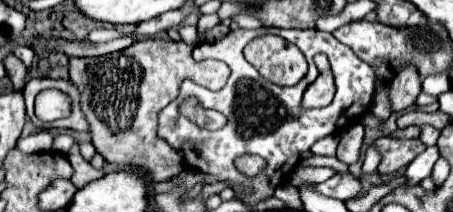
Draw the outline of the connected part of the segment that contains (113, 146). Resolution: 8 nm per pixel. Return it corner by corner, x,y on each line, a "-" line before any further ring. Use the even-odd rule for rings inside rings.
142,39
124,51
110,53
104,57
68,57
70,81
80,91
80,109
90,125
90,137
96,151
108,161
118,165
132,165
146,171
154,181
168,181
184,171
186,163
182,153
158,137
158,113
178,95
182,79
192,79
208,89
220,89
228,81
228,67
220,61
194,61
190,45
184,41
164,41
164,39

